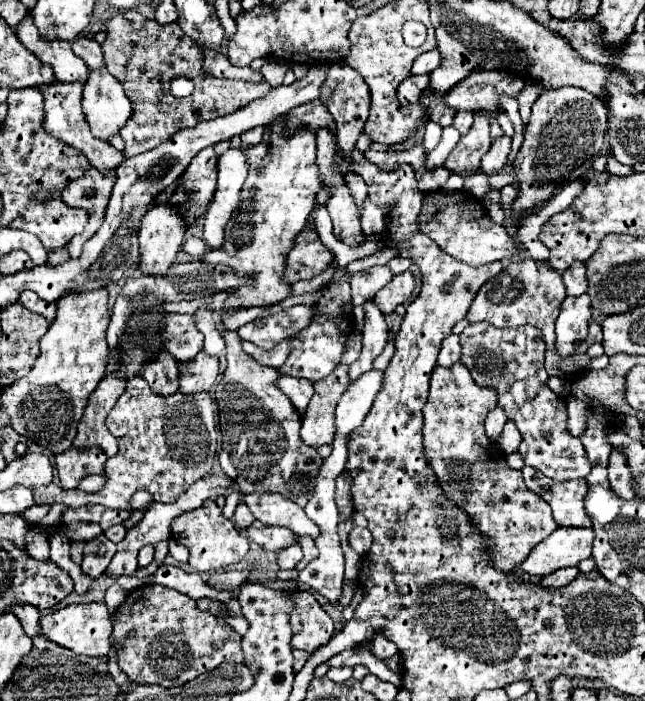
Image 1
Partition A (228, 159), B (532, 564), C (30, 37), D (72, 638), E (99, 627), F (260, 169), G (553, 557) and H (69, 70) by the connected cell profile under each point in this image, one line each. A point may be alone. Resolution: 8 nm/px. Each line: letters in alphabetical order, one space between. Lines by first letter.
A
B G
C H
D E
F

